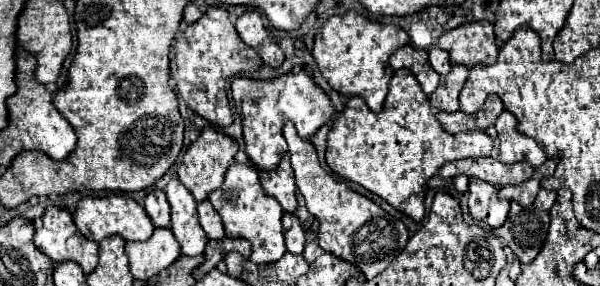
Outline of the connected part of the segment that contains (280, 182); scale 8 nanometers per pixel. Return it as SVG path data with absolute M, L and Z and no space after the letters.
M285 154L281 158L281 164L277 170L263 170L259 172L259 180L267 196L275 198L283 210L293 212L297 210L297 198L295 198L295 180L293 180L293 168L289 164L289 156Z

